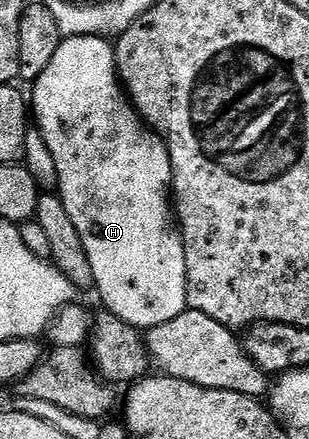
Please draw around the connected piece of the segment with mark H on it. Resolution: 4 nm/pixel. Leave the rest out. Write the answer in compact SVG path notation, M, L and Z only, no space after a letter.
M97 35L85 37L64 38L63 44L57 49L53 61L45 68L45 73L33 84L33 119L37 122L37 129L45 137L45 145L49 145L53 153L53 161L57 164L59 186L57 194L65 201L65 213L73 221L73 229L81 236L81 245L85 245L85 253L89 257L89 265L93 269L95 278L94 290L99 291L99 299L104 303L110 314L116 315L131 327L150 329L157 325L165 325L165 321L173 321L187 306L187 270L185 269L185 249L183 237L177 226L176 216L173 214L173 180L171 177L171 158L167 152L167 144L160 135L155 134L139 117L138 111L127 98L115 70L115 48L108 40Z

